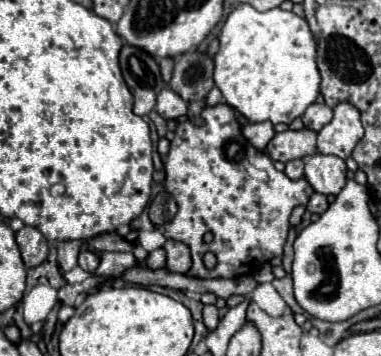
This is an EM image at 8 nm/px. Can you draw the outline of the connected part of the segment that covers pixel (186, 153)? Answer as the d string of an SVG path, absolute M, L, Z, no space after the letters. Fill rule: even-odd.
M217 104L213 108L205 108L201 112L201 124L193 124L189 120L181 122L175 130L175 138L171 140L171 150L164 160L166 191L175 198L179 212L167 224L155 226L167 240L177 240L189 246L193 266L189 268L187 276L193 278L233 278L253 274L259 266L267 260L281 256L283 246L289 232L289 214L295 206L305 206L313 194L313 188L305 178L291 180L285 172L275 170L271 158L253 148L241 134L239 122L235 118L235 110L227 104ZM247 170L263 170L265 178L259 180ZM205 232L213 234L209 244L203 242ZM213 252L217 256L217 266L207 270L203 264L203 254Z

